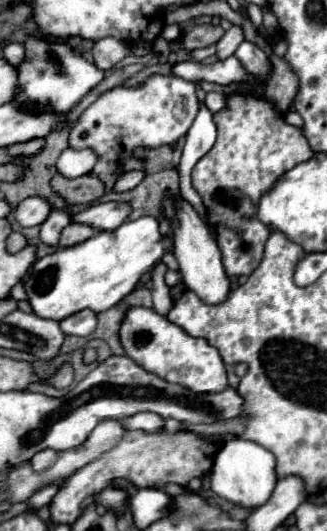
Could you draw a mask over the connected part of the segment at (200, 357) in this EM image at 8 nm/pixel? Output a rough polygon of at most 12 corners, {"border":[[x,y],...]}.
{"border":[[153,309],[119,335],[135,363],[195,393],[219,393],[219,351]]}

